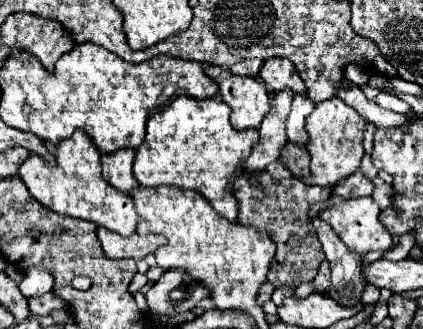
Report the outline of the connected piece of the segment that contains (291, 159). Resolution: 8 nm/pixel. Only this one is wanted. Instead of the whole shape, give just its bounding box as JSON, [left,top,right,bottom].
[281,142,309,178]

